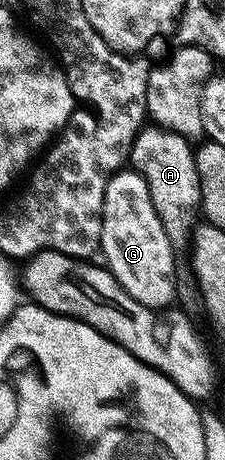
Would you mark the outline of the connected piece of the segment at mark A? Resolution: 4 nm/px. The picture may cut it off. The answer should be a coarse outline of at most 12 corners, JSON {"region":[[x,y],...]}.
{"region":[[156,123],[128,164],[177,247],[201,213],[194,146]]}

